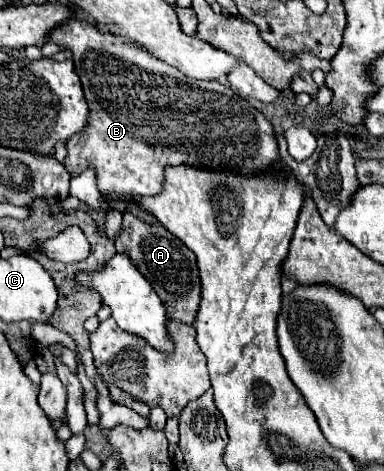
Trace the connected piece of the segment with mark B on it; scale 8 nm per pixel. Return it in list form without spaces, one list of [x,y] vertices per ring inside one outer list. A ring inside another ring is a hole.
[[[71,18],[59,24],[47,34],[47,42],[71,50],[75,72],[81,78],[91,110],[87,130],[67,142],[65,168],[71,176],[79,176],[87,168],[95,170],[97,186],[109,200],[115,196],[113,202],[117,202],[117,198],[119,202],[125,202],[131,196],[159,194],[163,190],[163,170],[167,166],[187,164],[209,170],[227,170],[239,176],[255,176],[263,172],[269,174],[281,162],[273,124],[231,88],[219,82],[199,84],[199,80],[183,76],[175,66],[155,58],[139,44],[123,36],[113,36],[111,32],[101,32],[87,20]]]

